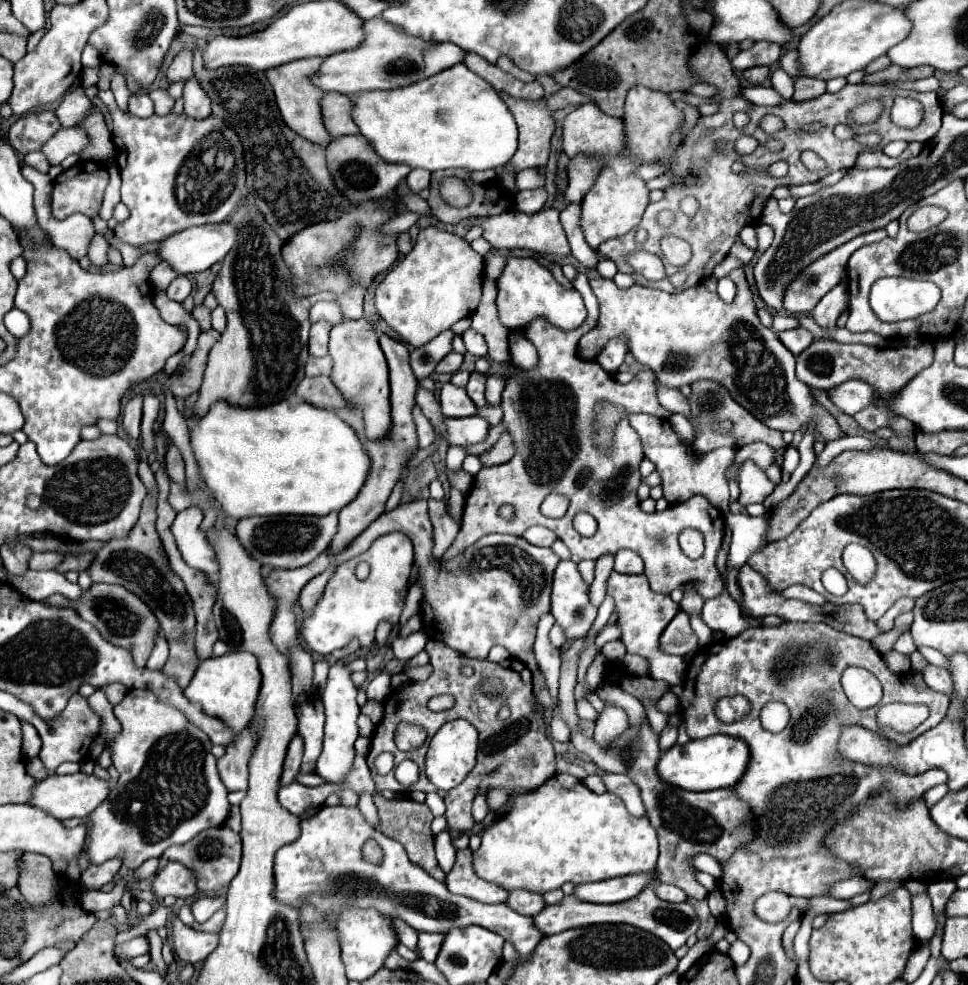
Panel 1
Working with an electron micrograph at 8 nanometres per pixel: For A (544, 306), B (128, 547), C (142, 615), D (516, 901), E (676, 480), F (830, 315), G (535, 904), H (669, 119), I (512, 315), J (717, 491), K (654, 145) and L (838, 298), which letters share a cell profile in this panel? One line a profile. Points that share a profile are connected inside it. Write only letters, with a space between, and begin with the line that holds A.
A I
B
C
D G
E J
F L
H K

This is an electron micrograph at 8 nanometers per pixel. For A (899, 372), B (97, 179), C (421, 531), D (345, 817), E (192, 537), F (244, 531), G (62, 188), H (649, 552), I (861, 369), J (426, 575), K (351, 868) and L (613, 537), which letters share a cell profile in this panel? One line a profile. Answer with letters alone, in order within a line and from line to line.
A I
B G
C J
D K
E
F
H L

